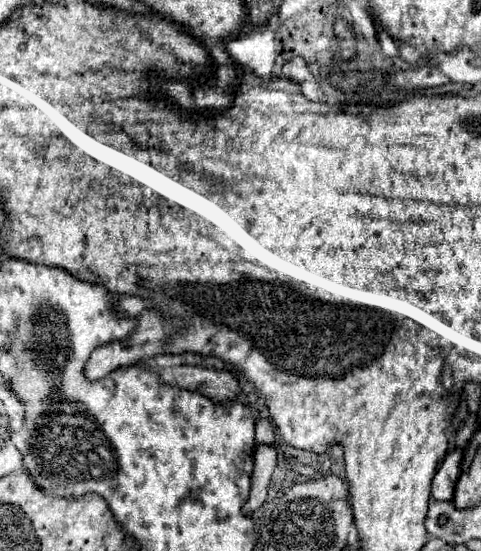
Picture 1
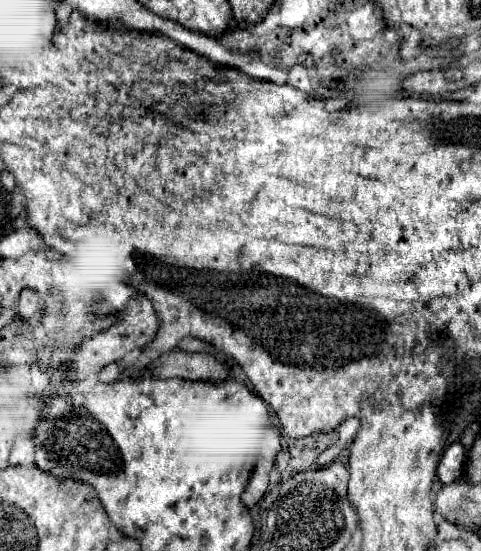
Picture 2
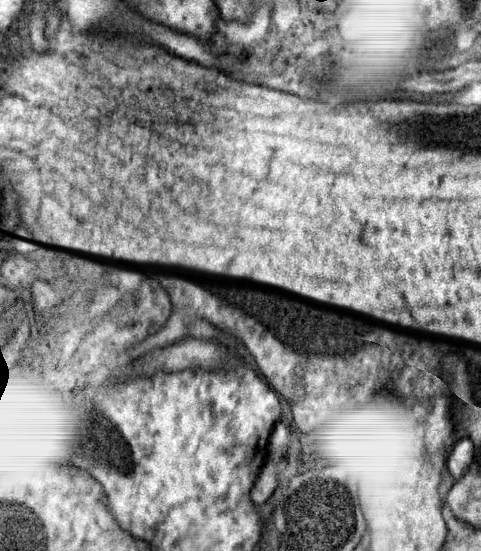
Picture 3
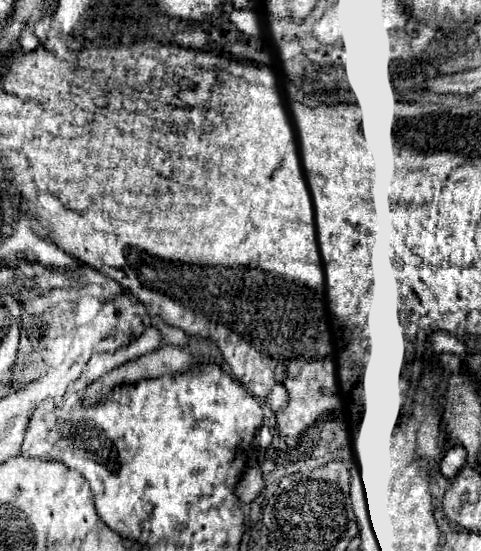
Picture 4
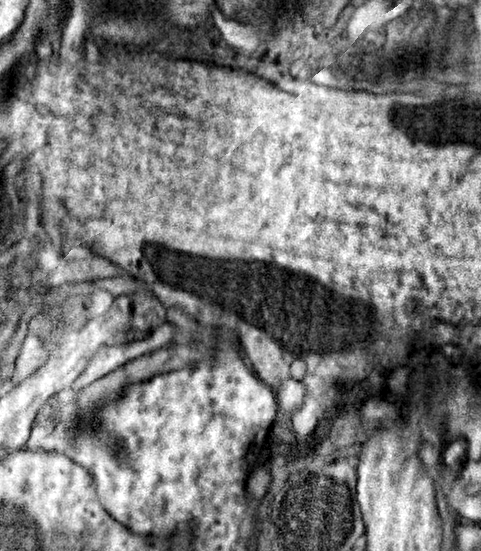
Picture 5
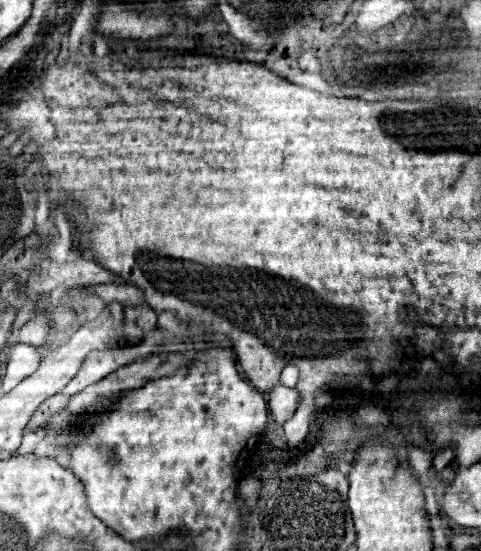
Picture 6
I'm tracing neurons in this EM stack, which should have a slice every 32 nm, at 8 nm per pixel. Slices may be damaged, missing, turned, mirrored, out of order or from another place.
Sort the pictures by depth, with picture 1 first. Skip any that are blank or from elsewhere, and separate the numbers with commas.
1, 2, 3, 4, 5, 6

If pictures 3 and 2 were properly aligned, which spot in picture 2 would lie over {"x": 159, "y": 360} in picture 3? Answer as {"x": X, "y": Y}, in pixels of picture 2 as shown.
{"x": 147, "y": 368}

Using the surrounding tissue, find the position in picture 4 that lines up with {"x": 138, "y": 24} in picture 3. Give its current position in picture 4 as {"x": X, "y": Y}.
{"x": 136, "y": 18}

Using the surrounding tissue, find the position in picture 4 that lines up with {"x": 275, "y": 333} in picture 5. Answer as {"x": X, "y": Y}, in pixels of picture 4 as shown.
{"x": 256, "y": 337}

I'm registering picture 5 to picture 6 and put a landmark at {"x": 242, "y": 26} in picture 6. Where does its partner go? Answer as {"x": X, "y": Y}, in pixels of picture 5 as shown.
{"x": 234, "y": 32}

